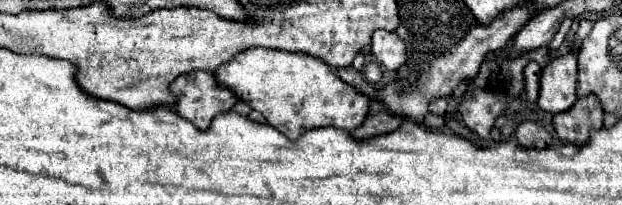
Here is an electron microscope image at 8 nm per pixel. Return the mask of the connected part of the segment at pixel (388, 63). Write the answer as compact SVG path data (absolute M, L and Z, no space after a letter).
M377 29L373 33L371 49L373 49L375 59L389 71L397 71L407 61L407 55L405 55L407 49L405 49L403 41L397 37L397 33Z

